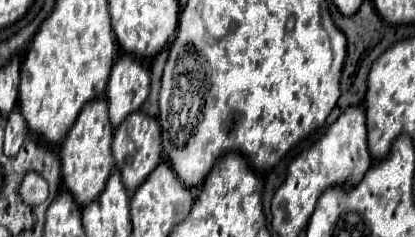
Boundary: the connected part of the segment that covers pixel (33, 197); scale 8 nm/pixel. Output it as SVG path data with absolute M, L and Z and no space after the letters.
M28 173L20 185L20 197L34 207L36 203L42 203L48 197L48 183L40 175Z

